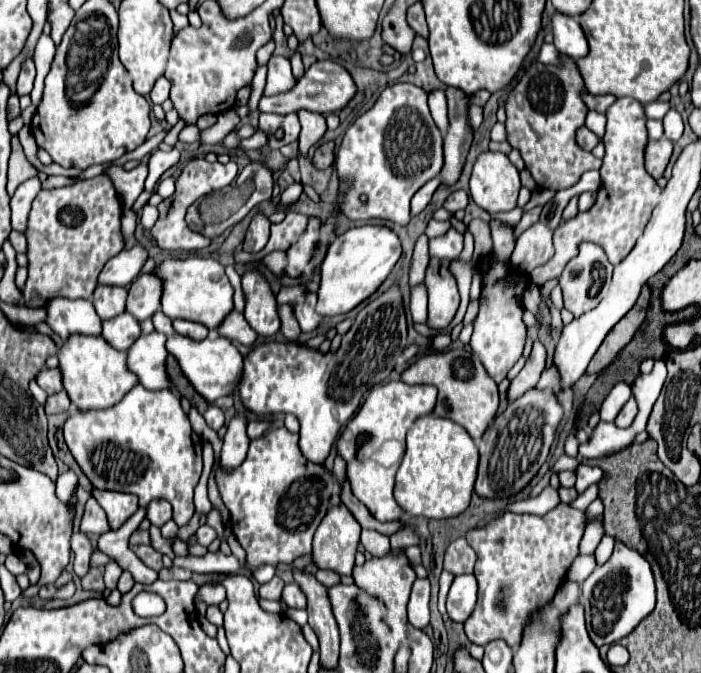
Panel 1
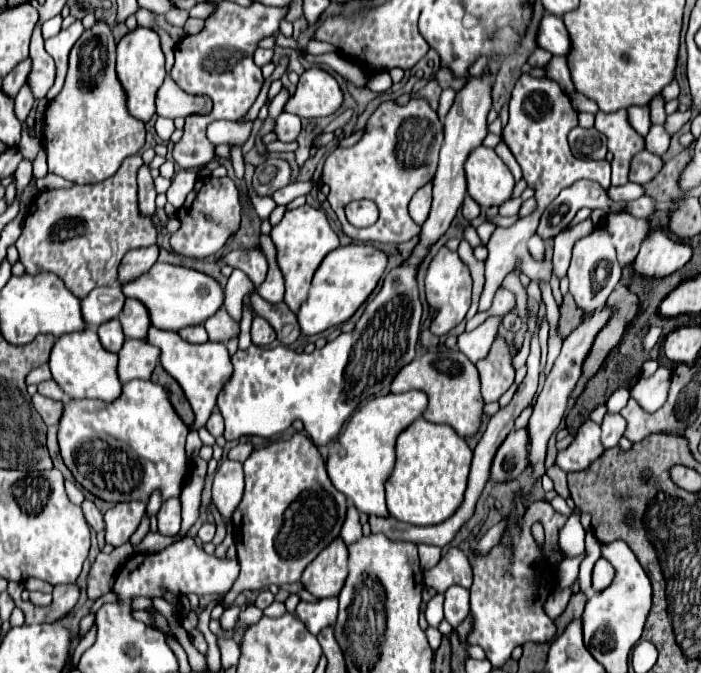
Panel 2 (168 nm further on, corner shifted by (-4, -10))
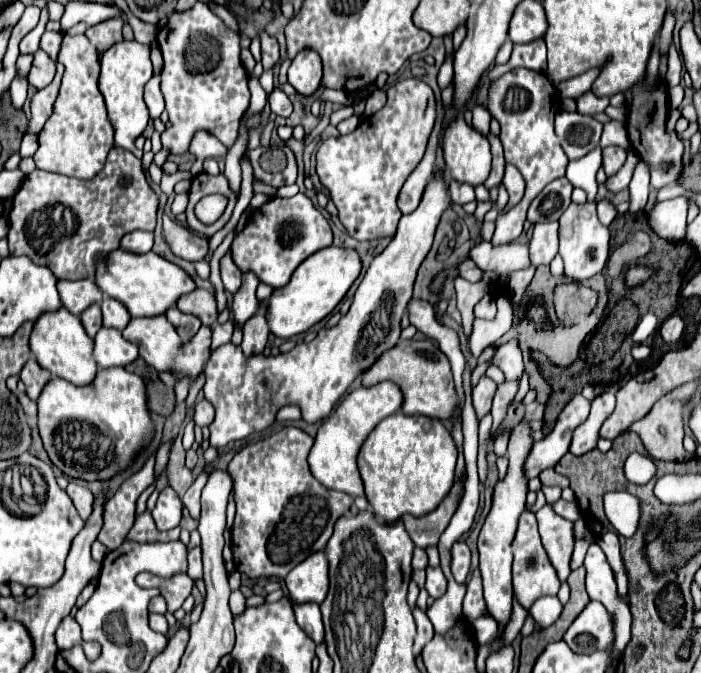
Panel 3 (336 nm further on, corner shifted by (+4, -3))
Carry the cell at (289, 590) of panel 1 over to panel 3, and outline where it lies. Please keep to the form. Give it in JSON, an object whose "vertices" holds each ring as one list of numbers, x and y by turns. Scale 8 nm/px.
{"vertices":[[290,600,290,602,292,602,292,608,294,608,294,614,296,614,298,626,300,626,316,644,320,644,320,642,324,640,324,626,322,626,322,616,320,616,320,606,318,606,318,604,294,604,294,600]]}

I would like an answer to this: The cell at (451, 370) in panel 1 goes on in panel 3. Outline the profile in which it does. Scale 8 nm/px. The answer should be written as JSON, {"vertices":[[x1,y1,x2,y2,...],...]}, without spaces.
{"vertices":[[430,338,408,340,408,342,400,340,398,346,394,346,390,352,384,352,362,378,364,386,372,386,382,380,394,380,402,388,404,392,402,412,408,416,422,414,438,420,448,420,454,416,460,404,450,362,446,360,446,354,438,348,438,344,432,342]]}

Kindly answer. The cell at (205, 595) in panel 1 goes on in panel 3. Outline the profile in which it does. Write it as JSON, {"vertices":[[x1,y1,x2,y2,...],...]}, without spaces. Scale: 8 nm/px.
{"vertices":[[286,426,266,440,244,446,228,464,236,502,232,554,236,570,248,578,286,578,294,566,326,548,336,520,348,514,354,502,350,494,334,492,314,480,308,466,312,444,306,432]]}

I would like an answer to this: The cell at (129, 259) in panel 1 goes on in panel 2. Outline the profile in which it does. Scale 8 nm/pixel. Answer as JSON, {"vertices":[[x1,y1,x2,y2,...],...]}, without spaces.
{"vertices":[[150,245,150,247,138,247,132,249,124,255,120,269,118,269,118,281,126,283,128,279,134,279,142,273,146,273,150,269,150,265,154,265,158,259,158,245]]}

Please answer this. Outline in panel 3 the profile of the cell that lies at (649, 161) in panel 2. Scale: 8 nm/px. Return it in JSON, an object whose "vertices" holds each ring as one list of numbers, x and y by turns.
{"vertices":[[608,146,608,148,604,148,604,160,602,160,604,172,608,176,614,176,622,168,622,164,626,162,626,154,628,154,628,150,624,150,620,146]]}

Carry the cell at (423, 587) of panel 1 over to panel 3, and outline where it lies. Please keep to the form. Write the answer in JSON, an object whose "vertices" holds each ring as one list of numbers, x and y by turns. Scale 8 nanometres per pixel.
{"vertices":[[418,606,412,610,414,614,414,620,416,620,416,626,418,626,418,634,416,634,416,646,424,646,432,636,434,636,434,628,432,628,432,622,430,618,426,616,426,610,420,610]]}

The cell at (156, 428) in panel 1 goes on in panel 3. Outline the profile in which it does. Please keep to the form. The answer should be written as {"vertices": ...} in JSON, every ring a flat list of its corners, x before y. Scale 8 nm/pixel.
{"vertices":[[126,368,100,370,90,386,74,386,62,378,52,378,38,398,38,430,52,464,66,476,86,482,110,480,128,470,138,454,142,454,154,440,154,420,148,408,146,382]]}

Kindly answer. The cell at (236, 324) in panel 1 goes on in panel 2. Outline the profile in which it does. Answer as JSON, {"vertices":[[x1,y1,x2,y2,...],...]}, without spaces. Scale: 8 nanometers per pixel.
{"vertices":[[224,307,220,311,216,311,216,315,208,317,204,321,204,327,212,341,228,341,230,337,236,337,240,333,238,323,226,313]]}

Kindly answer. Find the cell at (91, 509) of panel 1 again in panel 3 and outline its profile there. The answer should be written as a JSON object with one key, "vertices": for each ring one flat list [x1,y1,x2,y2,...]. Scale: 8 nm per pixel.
{"vertices":[[70,479,70,484,66,488,68,496,72,498,78,514,82,520,88,520,90,518,90,512,92,512,92,502,94,502,94,496,92,492,84,486,84,483,79,483,79,479]]}

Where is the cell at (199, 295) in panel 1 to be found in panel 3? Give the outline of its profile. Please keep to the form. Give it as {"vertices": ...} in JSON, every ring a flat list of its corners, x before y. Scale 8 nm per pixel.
{"vertices":[[120,248,98,262,96,284,106,296,120,300,134,318,166,314,166,308,174,308,180,296,196,290,194,280,180,266,164,260,162,256,154,252,130,254]]}

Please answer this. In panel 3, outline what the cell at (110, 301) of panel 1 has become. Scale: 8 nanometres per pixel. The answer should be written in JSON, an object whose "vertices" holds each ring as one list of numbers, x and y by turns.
{"vertices":[[92,278,76,280,76,282,60,280,58,292,60,292,62,306,76,316,80,316,80,312,84,312,90,304,98,304,104,300,102,290,98,288,98,284,94,284]]}

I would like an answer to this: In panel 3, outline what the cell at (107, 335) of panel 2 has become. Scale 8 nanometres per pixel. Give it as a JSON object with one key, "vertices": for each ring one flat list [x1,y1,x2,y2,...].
{"vertices":[[92,304,90,308,86,308,86,310,80,314,80,320,82,320,84,328,86,328,86,334,88,334,90,338,94,338,94,336,96,336,96,332,98,332,98,328,102,326,102,312,100,312,100,304]]}

